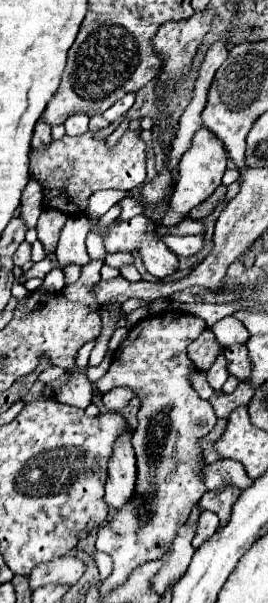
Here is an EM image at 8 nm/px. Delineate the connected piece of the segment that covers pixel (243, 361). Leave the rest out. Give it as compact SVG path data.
M246 342L244 344L232 344L224 350L226 358L228 358L228 370L232 376L246 380L250 376L250 358L248 358L248 350L246 350Z

